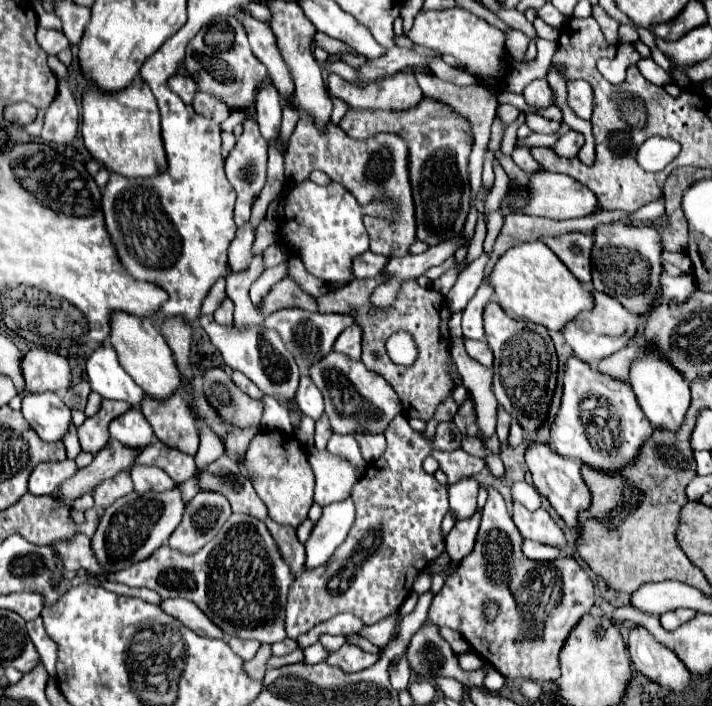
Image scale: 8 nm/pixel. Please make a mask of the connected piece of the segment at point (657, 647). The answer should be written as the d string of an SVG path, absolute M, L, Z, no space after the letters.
M634 626L628 636L628 650L634 668L670 690L684 690L690 684L690 674L682 660L664 644L660 644L644 626Z

